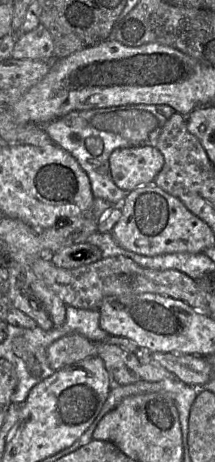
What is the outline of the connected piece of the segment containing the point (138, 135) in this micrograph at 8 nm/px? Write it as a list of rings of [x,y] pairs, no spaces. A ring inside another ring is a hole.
[[[129,104],[109,108],[72,111],[46,125],[52,142],[69,152],[89,177],[94,198],[120,205],[127,192],[114,183],[109,165],[111,153],[120,148],[156,147],[160,132],[176,111],[168,105]]]

